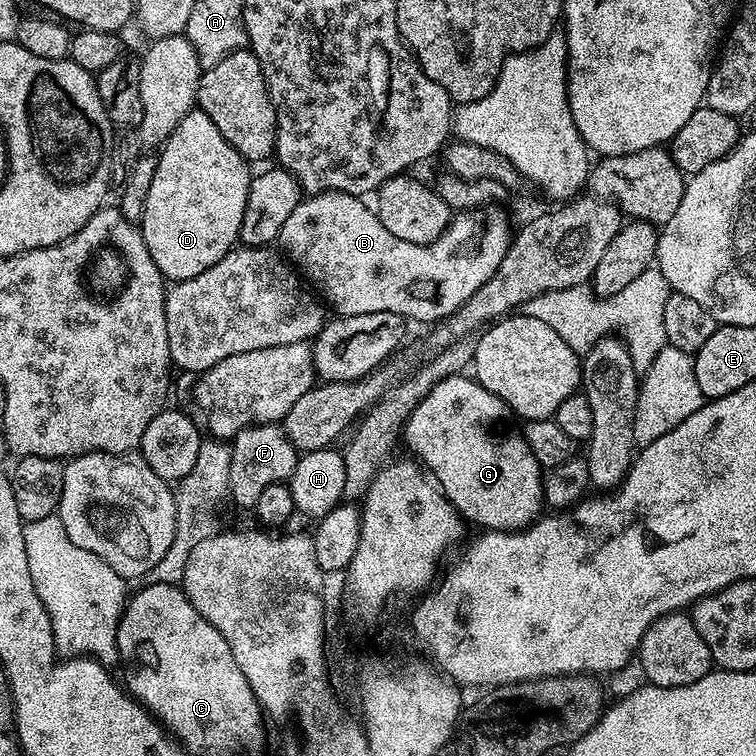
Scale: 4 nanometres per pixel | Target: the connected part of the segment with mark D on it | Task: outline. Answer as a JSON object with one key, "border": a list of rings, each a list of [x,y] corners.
{"border":[[[193,110],[190,114],[186,114],[186,118],[182,118],[182,122],[176,127],[174,134],[170,134],[170,138],[164,141],[156,156],[154,182],[150,182],[150,194],[146,194],[144,218],[139,221],[138,227],[144,234],[146,250],[150,250],[150,258],[154,258],[154,266],[158,266],[158,270],[164,275],[165,281],[175,282],[186,278],[194,278],[198,274],[202,274],[202,270],[210,270],[210,266],[214,266],[214,262],[218,262],[224,255],[232,251],[234,245],[240,239],[242,214],[246,210],[246,202],[248,201],[250,171],[248,172],[247,167],[249,168],[249,165],[244,157],[236,153],[234,146],[230,146],[230,142],[226,142],[226,138],[222,138],[218,126],[214,126],[214,122],[210,122],[210,118],[205,112],[199,110]]]}

